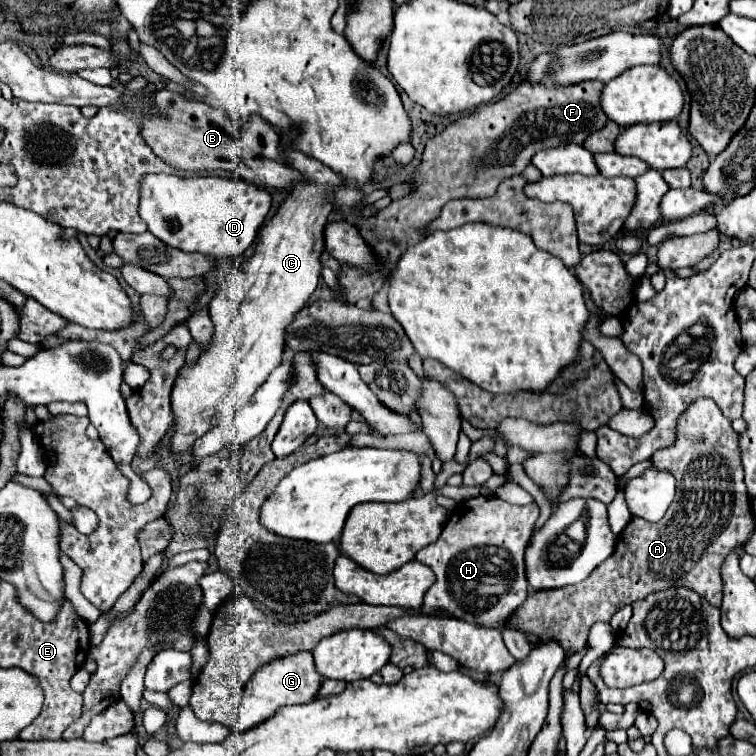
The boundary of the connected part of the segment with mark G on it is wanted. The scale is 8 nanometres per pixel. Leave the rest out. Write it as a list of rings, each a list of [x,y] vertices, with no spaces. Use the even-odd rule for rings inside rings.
[[[308,651],[292,653],[288,657],[280,657],[276,661],[270,661],[268,665],[262,665],[246,685],[234,731],[252,729],[254,725],[258,725],[264,719],[268,719],[270,715],[274,715],[274,711],[282,705],[312,701],[320,689],[320,683],[322,683],[322,677],[318,675],[314,661],[312,661],[312,653],[308,653]]]

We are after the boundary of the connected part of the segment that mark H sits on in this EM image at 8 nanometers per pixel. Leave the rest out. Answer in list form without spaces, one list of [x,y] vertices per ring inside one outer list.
[[[480,495],[458,503],[438,541],[416,553],[416,559],[436,573],[432,589],[424,595],[424,615],[444,609],[448,615],[478,627],[500,627],[528,595],[524,549],[536,519],[536,503],[518,507],[496,495]]]

